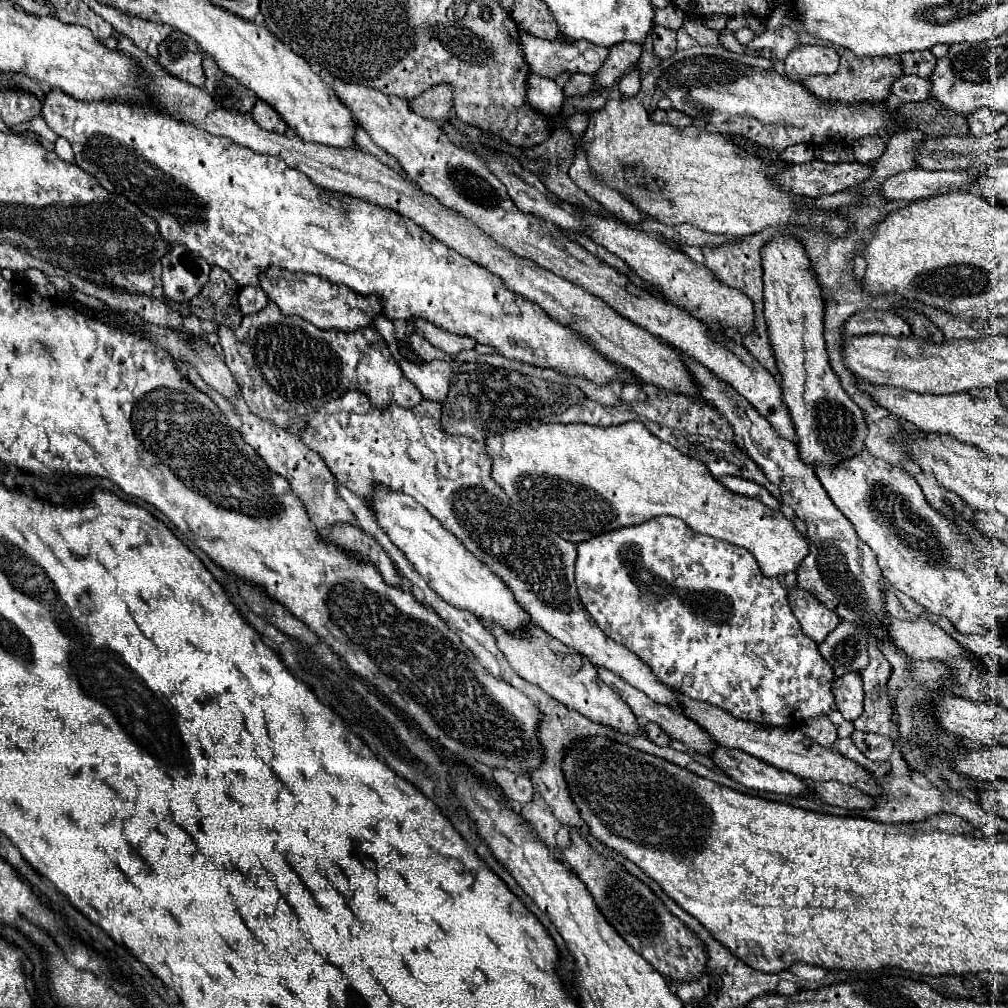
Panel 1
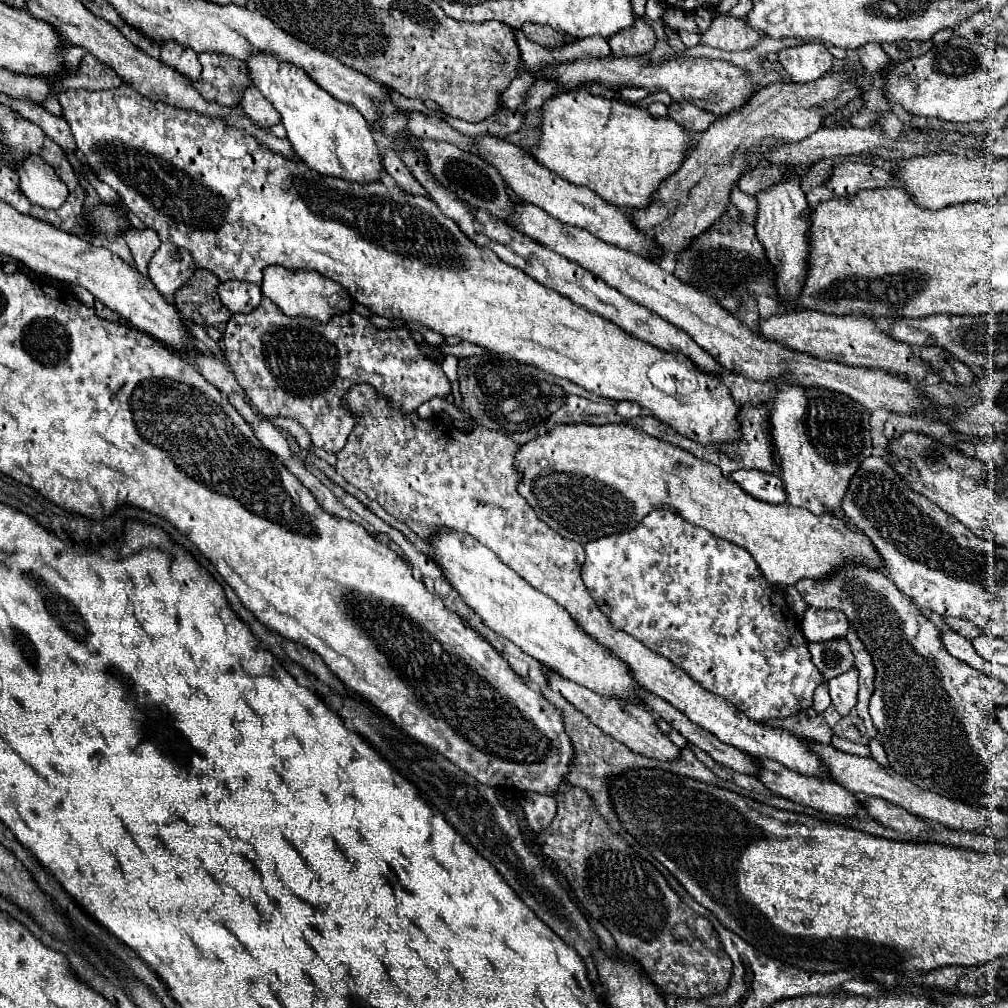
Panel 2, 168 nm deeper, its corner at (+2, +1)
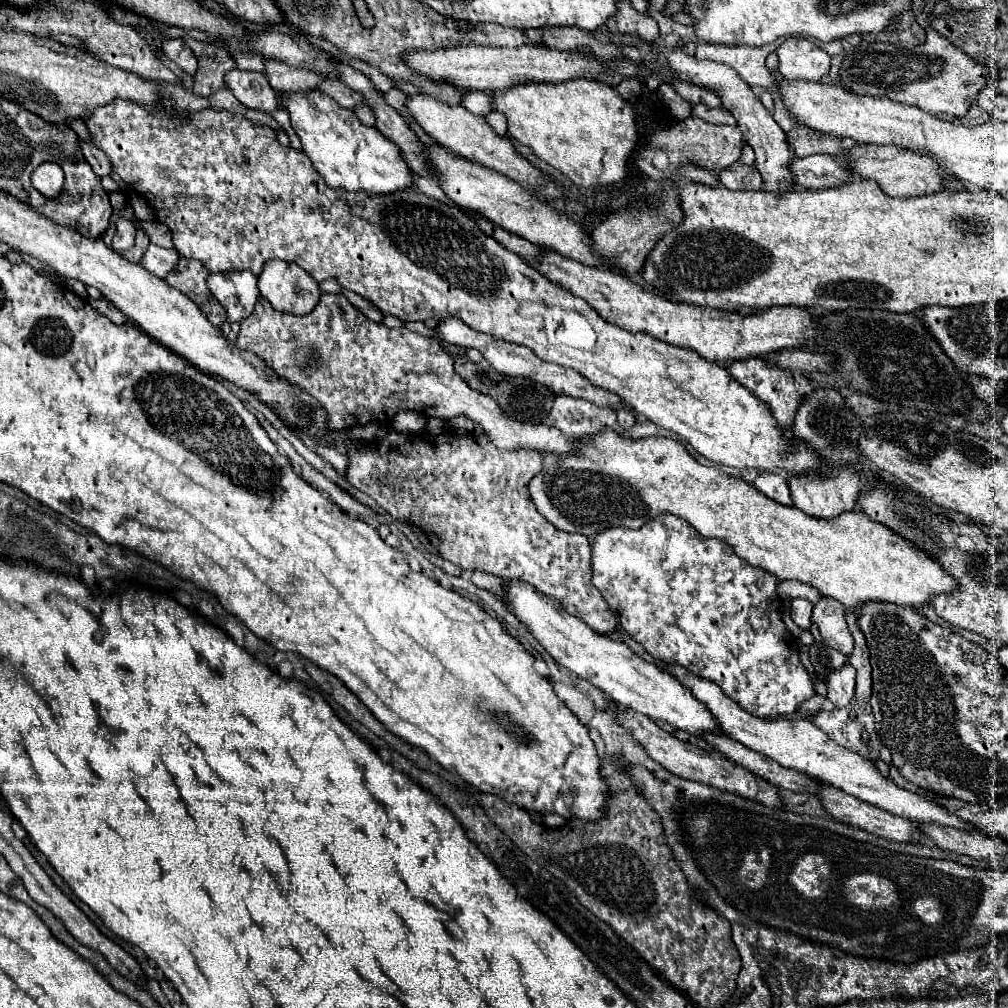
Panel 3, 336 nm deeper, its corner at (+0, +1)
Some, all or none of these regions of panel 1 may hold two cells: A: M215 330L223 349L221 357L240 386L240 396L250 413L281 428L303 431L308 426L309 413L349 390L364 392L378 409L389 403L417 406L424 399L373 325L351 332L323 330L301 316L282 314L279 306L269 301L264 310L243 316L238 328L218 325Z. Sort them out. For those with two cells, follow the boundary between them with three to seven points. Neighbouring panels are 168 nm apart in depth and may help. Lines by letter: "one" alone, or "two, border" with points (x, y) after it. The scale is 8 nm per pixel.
A: one

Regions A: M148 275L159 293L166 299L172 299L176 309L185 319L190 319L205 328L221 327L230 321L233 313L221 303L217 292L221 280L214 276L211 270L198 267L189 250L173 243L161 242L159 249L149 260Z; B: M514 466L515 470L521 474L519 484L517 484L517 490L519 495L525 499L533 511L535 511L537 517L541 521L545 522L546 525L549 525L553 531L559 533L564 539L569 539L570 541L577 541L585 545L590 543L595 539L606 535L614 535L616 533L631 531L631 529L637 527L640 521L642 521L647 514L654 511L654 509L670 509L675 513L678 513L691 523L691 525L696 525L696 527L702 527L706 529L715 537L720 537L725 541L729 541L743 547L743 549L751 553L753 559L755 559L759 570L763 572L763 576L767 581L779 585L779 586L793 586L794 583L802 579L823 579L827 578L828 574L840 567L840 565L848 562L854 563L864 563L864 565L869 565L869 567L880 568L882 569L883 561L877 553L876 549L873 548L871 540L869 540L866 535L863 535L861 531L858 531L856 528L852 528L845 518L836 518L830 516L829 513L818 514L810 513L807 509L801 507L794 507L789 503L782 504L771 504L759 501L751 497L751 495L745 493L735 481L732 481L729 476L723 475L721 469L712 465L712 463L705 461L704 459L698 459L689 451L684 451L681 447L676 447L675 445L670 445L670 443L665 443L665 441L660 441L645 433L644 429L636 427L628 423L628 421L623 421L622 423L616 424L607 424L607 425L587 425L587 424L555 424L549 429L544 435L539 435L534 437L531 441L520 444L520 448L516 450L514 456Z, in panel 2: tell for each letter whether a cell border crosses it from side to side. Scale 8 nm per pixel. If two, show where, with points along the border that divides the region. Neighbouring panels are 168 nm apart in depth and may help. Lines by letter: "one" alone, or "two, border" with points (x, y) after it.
A: two, border (198, 268), (190, 275), (186, 283), (172, 299)
B: one

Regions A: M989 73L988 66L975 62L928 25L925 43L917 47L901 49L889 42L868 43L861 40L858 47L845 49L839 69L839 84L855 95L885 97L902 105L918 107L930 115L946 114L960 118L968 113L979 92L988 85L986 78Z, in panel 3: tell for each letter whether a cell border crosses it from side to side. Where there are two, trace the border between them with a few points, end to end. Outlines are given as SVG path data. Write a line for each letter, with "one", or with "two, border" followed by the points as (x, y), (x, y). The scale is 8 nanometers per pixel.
A: one

